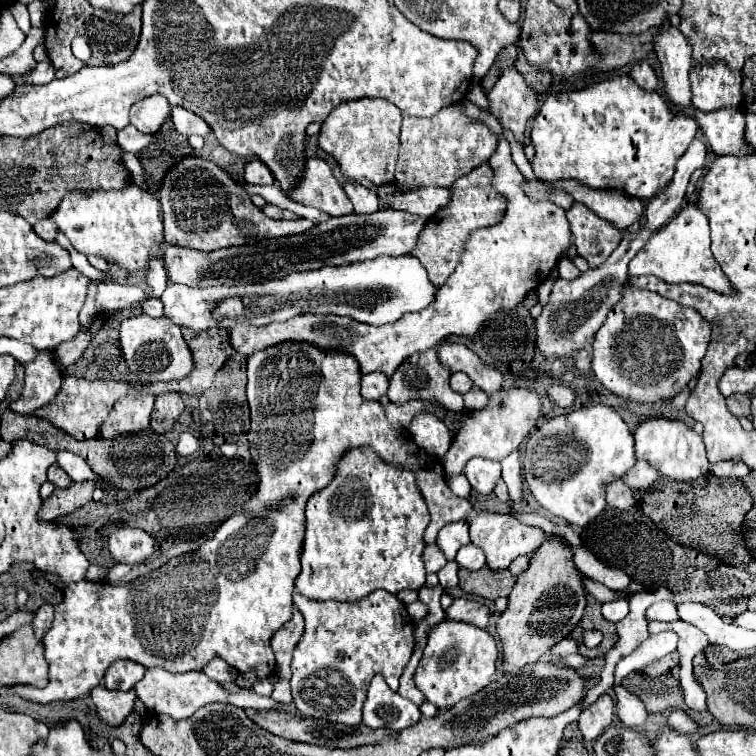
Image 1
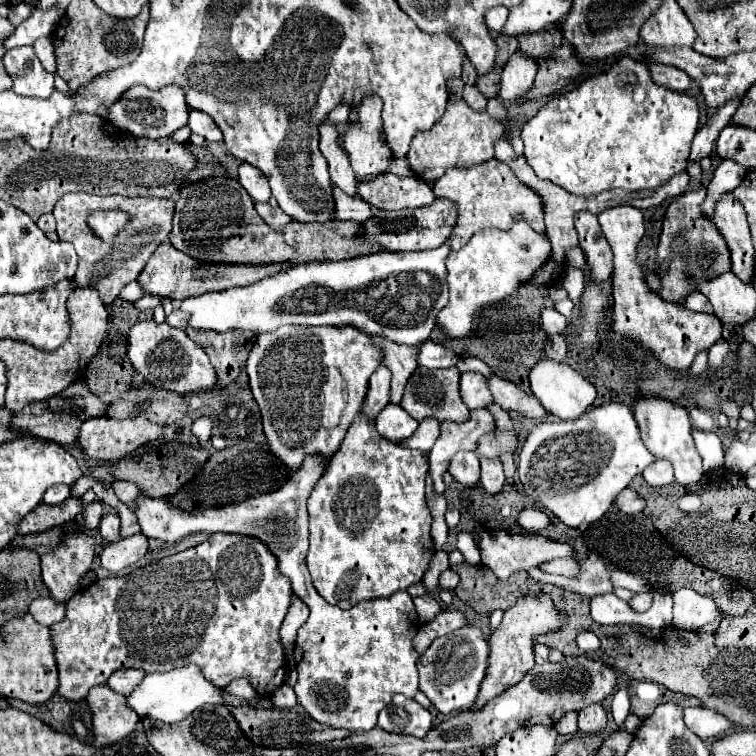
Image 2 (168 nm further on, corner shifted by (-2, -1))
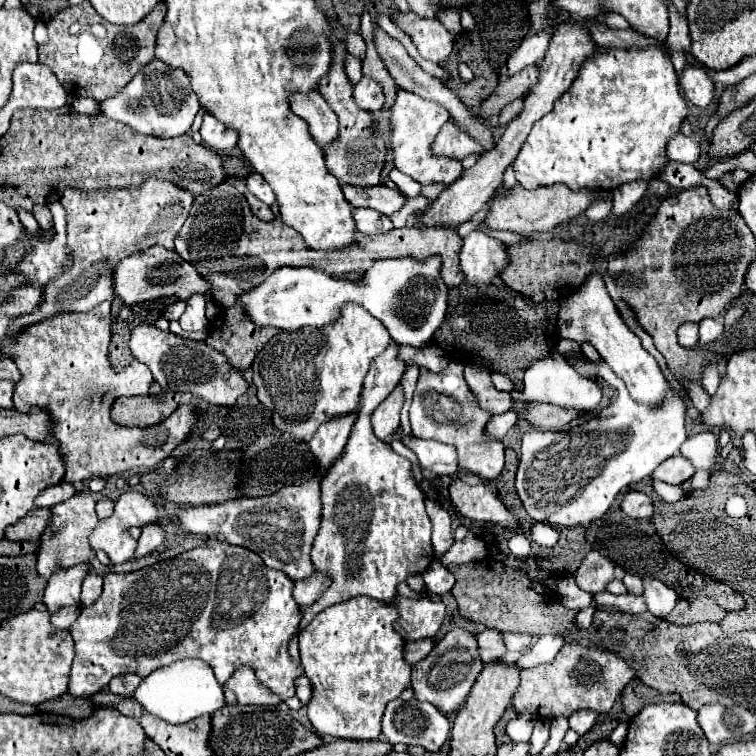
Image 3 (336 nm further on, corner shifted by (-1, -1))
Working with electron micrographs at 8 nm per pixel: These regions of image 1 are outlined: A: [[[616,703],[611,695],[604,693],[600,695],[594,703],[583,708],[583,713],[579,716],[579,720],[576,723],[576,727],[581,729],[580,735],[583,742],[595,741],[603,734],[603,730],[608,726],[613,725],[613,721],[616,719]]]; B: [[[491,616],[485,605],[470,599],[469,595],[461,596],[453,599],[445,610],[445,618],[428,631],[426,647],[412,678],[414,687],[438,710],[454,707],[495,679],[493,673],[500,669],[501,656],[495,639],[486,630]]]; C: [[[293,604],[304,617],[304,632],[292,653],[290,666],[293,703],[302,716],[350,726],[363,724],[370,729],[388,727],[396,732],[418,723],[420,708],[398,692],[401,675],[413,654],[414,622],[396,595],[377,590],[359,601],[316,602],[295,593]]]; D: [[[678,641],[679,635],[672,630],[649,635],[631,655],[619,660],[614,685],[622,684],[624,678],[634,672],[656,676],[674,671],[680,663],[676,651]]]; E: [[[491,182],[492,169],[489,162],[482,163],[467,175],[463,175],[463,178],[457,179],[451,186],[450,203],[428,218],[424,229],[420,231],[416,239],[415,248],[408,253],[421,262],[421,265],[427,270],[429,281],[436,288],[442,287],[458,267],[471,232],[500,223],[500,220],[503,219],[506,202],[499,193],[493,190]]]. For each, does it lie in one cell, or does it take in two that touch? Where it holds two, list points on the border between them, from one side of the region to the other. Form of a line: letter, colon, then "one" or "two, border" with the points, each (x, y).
A: one
B: two, border (445, 618), (464, 620), (485, 630)
C: two, border (397, 691), (391, 688), (378, 673), (376, 674), (369, 681), (362, 702), (362, 723)
D: two, border (675, 651), (642, 667), (640, 671)
E: one

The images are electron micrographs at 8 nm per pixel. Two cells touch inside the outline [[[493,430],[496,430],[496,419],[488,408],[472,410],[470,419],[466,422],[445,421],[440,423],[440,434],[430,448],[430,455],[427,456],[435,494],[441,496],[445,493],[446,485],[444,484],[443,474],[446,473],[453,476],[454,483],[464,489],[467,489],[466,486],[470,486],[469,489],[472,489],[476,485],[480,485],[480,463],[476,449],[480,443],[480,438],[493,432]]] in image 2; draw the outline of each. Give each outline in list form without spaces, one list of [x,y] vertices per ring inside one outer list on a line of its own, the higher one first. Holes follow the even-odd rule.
[[[488,408],[472,410],[469,421],[440,423],[440,434],[428,455],[433,492],[439,496],[446,491],[443,474],[447,473],[449,459],[459,451],[476,451],[480,438],[496,430],[496,419]]]
[[[459,451],[453,455],[453,458],[449,459],[447,466],[448,475],[453,476],[455,484],[467,489],[466,486],[470,486],[469,489],[480,485],[480,463],[479,457],[476,451]]]

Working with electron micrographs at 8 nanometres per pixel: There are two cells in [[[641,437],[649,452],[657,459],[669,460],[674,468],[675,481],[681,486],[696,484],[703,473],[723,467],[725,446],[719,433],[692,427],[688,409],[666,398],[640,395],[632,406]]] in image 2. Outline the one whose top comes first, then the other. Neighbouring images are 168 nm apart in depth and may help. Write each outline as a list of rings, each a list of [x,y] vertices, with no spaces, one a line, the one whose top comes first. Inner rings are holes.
[[[640,395],[632,406],[633,415],[641,431],[641,437],[649,452],[657,459],[669,460],[674,468],[675,481],[681,486],[696,484],[703,476],[702,458],[692,436],[692,424],[688,409],[666,398]]]
[[[692,428],[693,441],[695,448],[702,458],[703,472],[710,472],[717,468],[723,467],[725,457],[725,446],[723,438],[719,438],[719,433],[711,431],[702,431]]]

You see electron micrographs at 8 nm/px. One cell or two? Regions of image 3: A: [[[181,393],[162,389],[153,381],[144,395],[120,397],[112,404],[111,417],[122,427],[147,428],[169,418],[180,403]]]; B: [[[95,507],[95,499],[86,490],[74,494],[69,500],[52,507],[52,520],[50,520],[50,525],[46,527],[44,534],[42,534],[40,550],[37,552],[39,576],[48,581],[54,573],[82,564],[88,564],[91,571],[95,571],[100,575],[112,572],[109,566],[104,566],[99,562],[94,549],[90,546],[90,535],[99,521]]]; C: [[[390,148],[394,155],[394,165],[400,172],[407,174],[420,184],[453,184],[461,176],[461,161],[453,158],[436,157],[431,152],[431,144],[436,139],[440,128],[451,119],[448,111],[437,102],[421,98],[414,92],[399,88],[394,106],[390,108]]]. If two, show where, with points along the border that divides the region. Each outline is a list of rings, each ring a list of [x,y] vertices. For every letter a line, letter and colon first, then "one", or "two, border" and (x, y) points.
A: one
B: one
C: one

